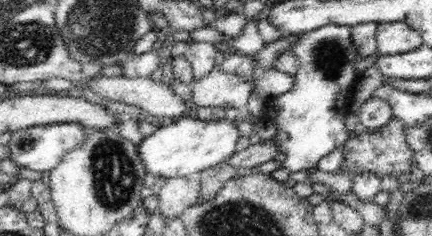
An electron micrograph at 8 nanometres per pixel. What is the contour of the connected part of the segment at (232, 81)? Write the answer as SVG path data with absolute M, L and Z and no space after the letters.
M218 68L204 79L193 79L192 84L191 99L188 101L190 106L236 108L239 111L244 111L247 107L256 87L256 81L241 78L236 74L225 74Z

